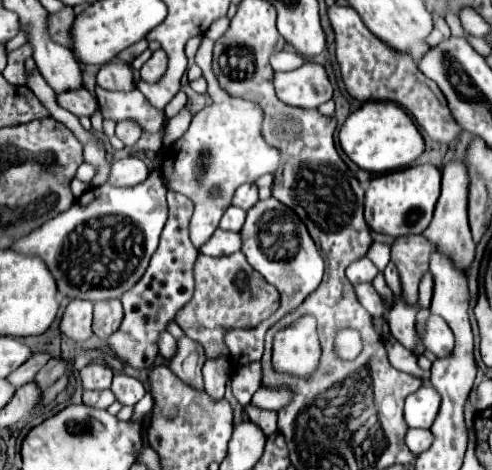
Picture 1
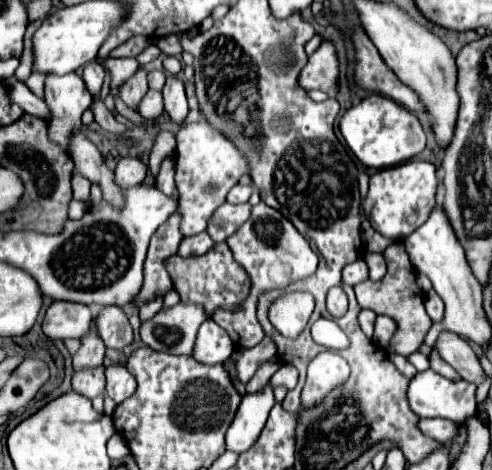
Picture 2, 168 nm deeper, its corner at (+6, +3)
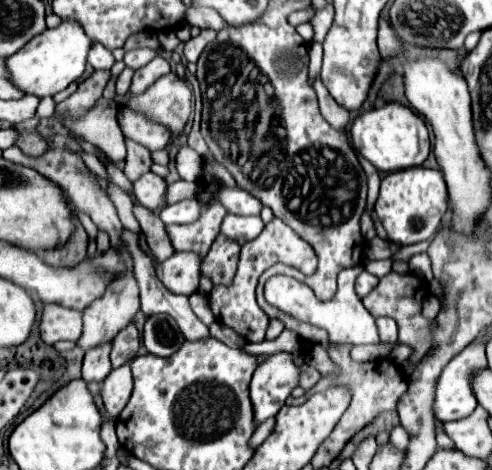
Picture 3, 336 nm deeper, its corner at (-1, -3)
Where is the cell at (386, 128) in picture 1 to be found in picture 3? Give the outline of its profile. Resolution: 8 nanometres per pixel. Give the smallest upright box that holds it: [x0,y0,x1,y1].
[350,102,430,172]

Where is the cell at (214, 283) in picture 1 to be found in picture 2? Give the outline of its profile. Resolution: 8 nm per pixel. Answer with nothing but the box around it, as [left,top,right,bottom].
[165,242,249,318]

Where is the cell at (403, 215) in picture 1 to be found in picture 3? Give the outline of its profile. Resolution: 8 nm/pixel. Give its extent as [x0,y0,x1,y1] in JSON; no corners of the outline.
[374,168,448,244]

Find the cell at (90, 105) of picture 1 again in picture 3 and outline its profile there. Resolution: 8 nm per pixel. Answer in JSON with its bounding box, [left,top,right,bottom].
[124,138,152,182]

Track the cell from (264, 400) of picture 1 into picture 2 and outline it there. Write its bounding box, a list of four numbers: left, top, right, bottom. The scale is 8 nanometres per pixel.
[269,364,299,390]

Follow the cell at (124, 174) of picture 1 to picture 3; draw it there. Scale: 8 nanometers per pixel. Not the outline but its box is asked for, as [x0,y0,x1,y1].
[132,172,166,210]

